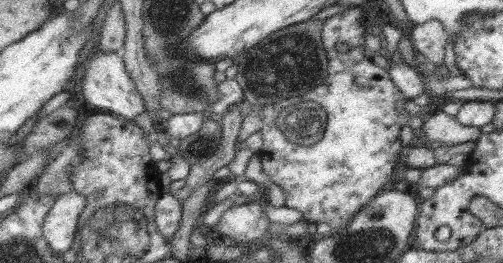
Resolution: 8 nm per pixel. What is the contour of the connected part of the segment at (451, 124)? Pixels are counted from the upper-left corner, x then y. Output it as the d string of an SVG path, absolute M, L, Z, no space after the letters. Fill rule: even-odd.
M434 112L423 118L420 127L428 141L440 141L441 144L454 145L465 141L475 141L481 134L478 128L458 123L454 116L444 112Z

